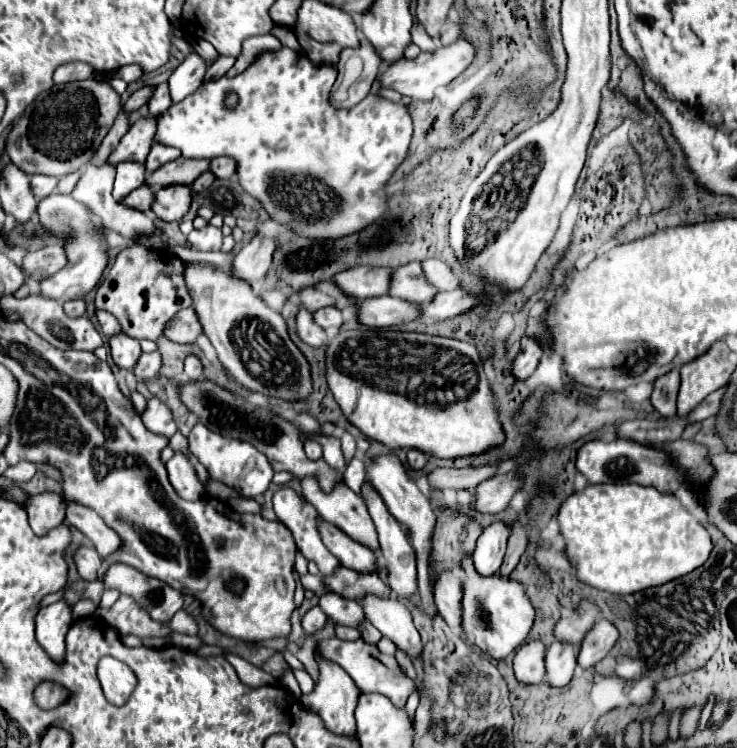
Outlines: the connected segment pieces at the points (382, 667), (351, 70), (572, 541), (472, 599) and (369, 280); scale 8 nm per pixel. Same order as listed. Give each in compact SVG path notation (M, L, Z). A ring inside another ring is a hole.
M332 638L332 640L324 640L318 644L318 654L324 658L324 660L330 660L334 664L338 664L340 668L344 668L350 678L356 682L358 690L364 694L364 692L378 692L378 694L384 694L386 698L390 698L390 702L396 706L396 708L404 708L406 700L410 694L414 694L418 688L414 684L412 678L408 678L400 664L396 662L396 658L392 656L390 664L384 664L380 658L376 658L378 654L378 646L376 644L366 644L362 638L360 640L354 640L354 642L344 642L344 640L338 640L338 638Z
M360 32L360 46L344 48L344 52L340 52L336 64L338 78L330 92L330 104L336 108L356 106L370 92L374 78L380 74L380 66L380 56L376 56L376 50Z
M588 484L584 492L572 494L564 500L560 512L560 534L566 540L568 558L576 558L576 574L582 582L612 594L632 594L644 588L666 584L700 568L710 552L712 540L706 528L680 504L676 496L656 492L638 484Z
M470 558L464 560L464 572L464 632L468 640L474 642L480 650L488 652L496 660L502 660L516 648L520 648L528 638L528 632L534 622L534 608L524 594L522 584L512 582L508 578L500 578L496 574L484 578L476 574Z
M356 266L334 276L334 284L346 292L346 296L358 298L372 298L388 294L392 268L372 268L372 266Z

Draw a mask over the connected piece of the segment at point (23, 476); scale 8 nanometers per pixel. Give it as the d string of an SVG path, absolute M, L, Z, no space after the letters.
M18 462L16 466L8 468L2 476L8 480L18 480L18 482L28 482L36 474L36 466L32 462Z

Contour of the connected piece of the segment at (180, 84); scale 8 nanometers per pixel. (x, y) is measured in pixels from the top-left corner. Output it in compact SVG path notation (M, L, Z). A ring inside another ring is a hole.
M192 52L170 76L168 86L170 86L170 96L172 96L172 104L182 102L186 96L190 96L192 92L196 92L200 88L200 84L204 82L204 74L206 74L206 60L200 58L196 52Z

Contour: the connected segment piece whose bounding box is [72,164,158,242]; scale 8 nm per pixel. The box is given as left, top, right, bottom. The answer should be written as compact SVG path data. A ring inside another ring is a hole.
M88 164L86 170L82 172L82 178L78 182L78 186L74 188L72 196L80 202L84 202L104 224L104 228L114 230L118 234L122 234L124 238L128 238L130 242L136 242L136 236L152 236L152 232L158 232L152 218L148 218L144 212L138 212L134 208L122 206L114 200L112 196L112 184L114 184L114 166L112 164L104 164L104 166L92 166Z

